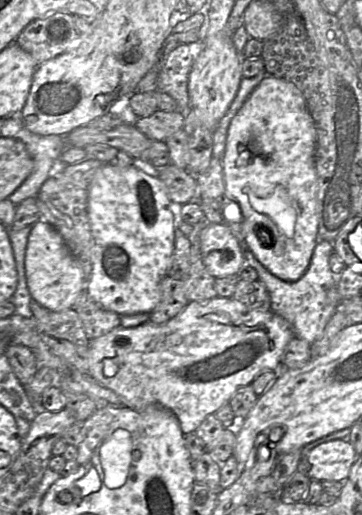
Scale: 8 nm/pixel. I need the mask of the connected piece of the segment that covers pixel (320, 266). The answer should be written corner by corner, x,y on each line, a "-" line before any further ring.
318,240
307,271
297,281
284,281
273,275
250,251
243,247
243,254
248,265
258,273
258,280
265,286
270,296
271,310
284,318
292,327
295,337
312,344
319,339
337,309
337,304
327,297
329,288
338,288
338,276
331,271
329,258
333,251
333,242

